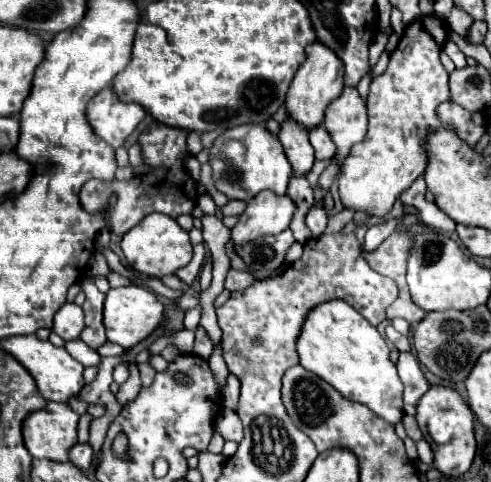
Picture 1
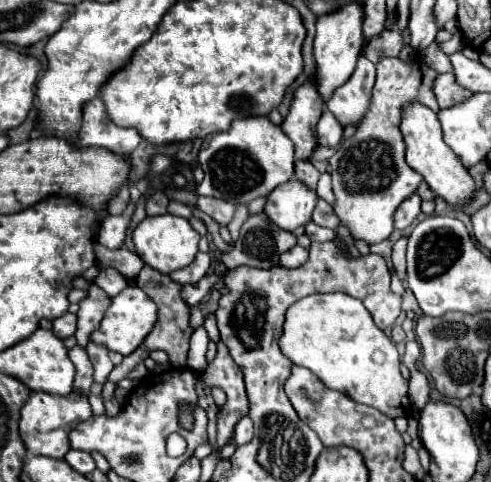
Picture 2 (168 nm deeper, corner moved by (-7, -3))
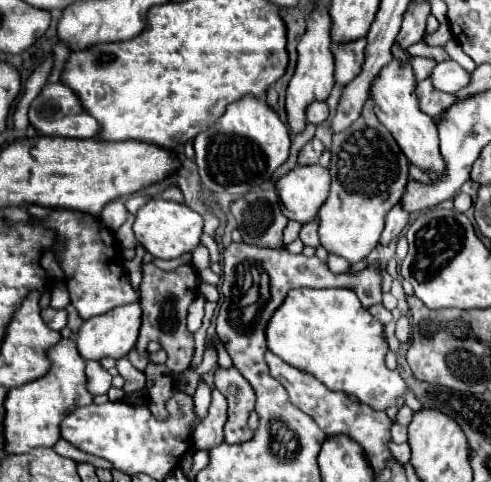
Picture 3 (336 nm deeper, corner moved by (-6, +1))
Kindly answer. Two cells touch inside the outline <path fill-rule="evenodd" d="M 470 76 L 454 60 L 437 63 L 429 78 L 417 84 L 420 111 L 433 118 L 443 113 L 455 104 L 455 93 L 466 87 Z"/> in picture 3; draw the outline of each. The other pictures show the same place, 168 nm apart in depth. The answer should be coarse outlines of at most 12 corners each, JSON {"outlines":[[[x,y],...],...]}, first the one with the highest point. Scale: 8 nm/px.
{"outlines":[[[456,61],[437,63],[429,78],[438,91],[455,94],[470,76]],[[430,78],[418,82],[420,111],[433,118],[455,104]]]}

